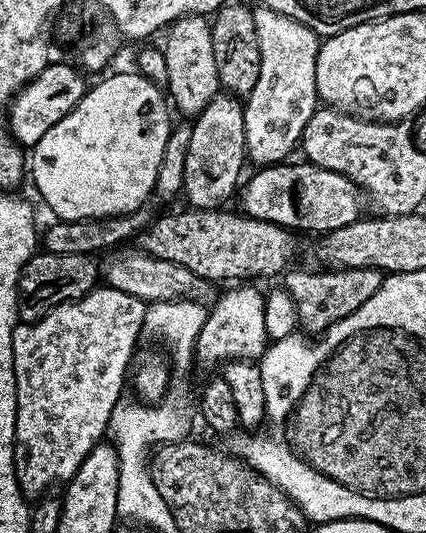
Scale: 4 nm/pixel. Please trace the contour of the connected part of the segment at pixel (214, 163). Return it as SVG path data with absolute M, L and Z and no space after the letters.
M220 93L205 105L202 113L194 116L189 133L189 150L185 153L185 185L182 198L188 199L192 208L200 211L214 211L222 208L227 198L236 194L240 186L239 174L243 171L243 163L247 159L247 142L245 141L245 117L243 103L230 93Z

